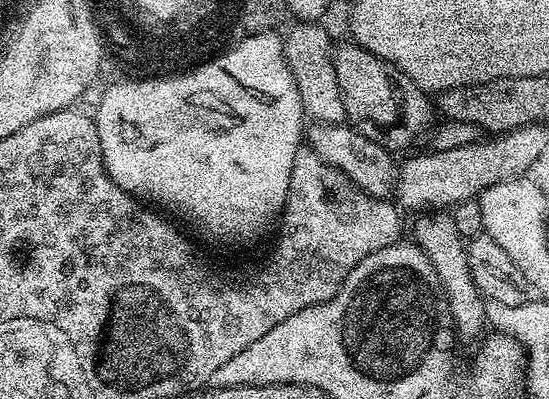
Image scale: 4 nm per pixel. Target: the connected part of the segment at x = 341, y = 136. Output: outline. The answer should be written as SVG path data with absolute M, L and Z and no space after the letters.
M313 122L307 128L307 144L313 153L332 168L339 169L356 188L362 188L369 196L389 198L395 192L395 160L388 151L371 142L348 123L323 124Z

